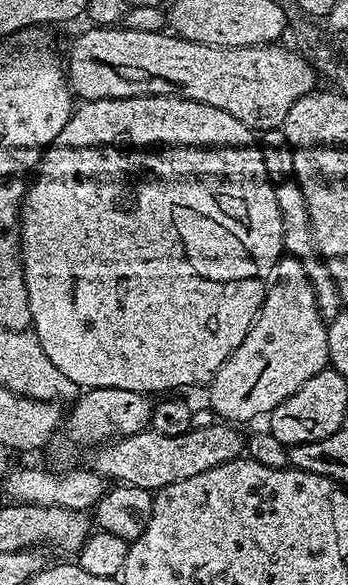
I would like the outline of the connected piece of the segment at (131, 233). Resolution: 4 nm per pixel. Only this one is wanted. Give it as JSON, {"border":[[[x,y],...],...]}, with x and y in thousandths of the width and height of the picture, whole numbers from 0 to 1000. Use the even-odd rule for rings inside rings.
{"border":[[[379,164],[376,168],[319,168],[316,171],[250,171],[224,176],[210,188],[210,200],[181,215],[164,238],[129,255],[112,279],[103,282],[106,303],[72,323],[72,342],[60,349],[60,453],[78,482],[78,509],[89,523],[92,566],[118,586],[124,603],[158,622],[172,638],[216,653],[233,667],[259,663],[328,663],[330,667],[376,667],[443,674],[474,674],[483,663],[555,663],[563,656],[598,658],[612,641],[641,626],[641,619],[710,578],[727,556],[727,545],[750,526],[761,508],[761,494],[779,484],[799,444],[813,436],[819,415],[813,414],[813,366],[802,359],[802,345],[790,345],[790,316],[767,297],[767,284],[756,280],[750,248],[733,238],[724,219],[698,215],[687,202],[661,191],[629,188],[603,178],[575,178],[557,171],[529,171],[511,164]]]}

